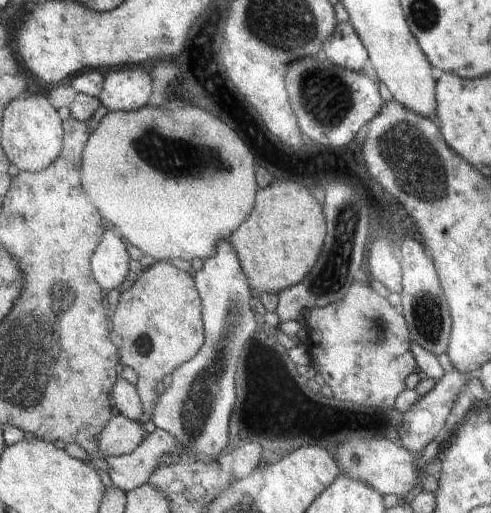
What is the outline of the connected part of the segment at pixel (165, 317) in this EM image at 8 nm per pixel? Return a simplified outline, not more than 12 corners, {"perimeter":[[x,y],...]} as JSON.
{"perimeter":[[187,266],[144,269],[111,313],[144,424],[205,346]]}

